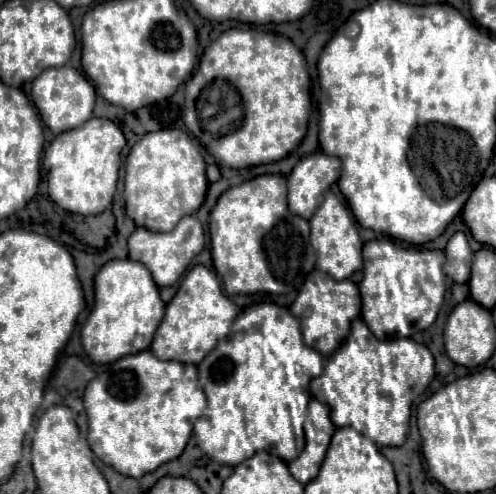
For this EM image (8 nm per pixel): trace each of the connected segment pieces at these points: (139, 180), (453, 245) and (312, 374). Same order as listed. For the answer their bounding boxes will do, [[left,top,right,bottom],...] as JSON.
[[126,130,208,232],[444,232,472,284],[194,302,326,466]]

